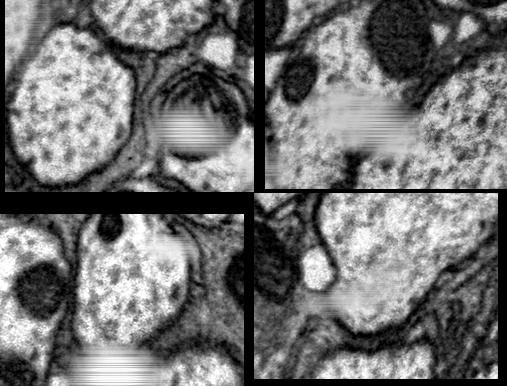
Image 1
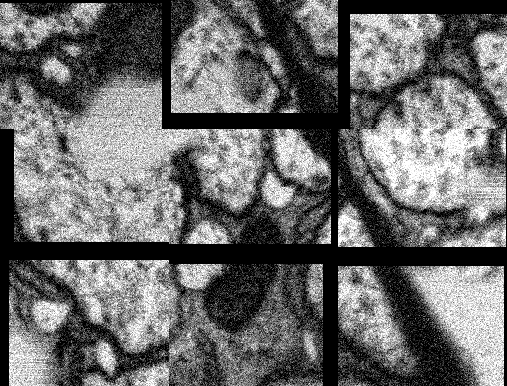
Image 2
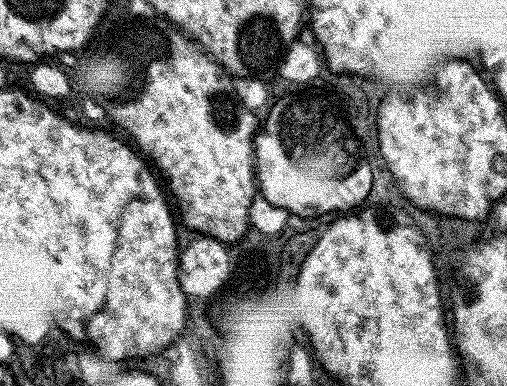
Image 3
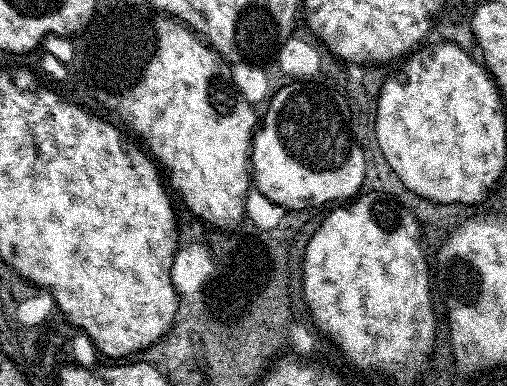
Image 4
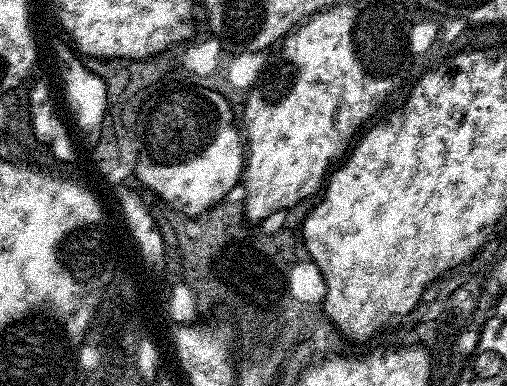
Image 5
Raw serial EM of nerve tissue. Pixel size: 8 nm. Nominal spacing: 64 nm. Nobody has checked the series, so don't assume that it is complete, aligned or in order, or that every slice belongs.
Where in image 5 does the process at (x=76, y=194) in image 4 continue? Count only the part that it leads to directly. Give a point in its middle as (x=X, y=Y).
(x=418, y=198)

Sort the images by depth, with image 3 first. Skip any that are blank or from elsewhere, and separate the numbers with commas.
3, 2, 4, 1, 5

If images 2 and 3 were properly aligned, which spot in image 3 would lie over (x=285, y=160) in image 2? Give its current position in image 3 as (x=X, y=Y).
(x=273, y=184)

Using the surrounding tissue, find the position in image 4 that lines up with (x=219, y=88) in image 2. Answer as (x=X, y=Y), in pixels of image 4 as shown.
(x=190, y=119)

